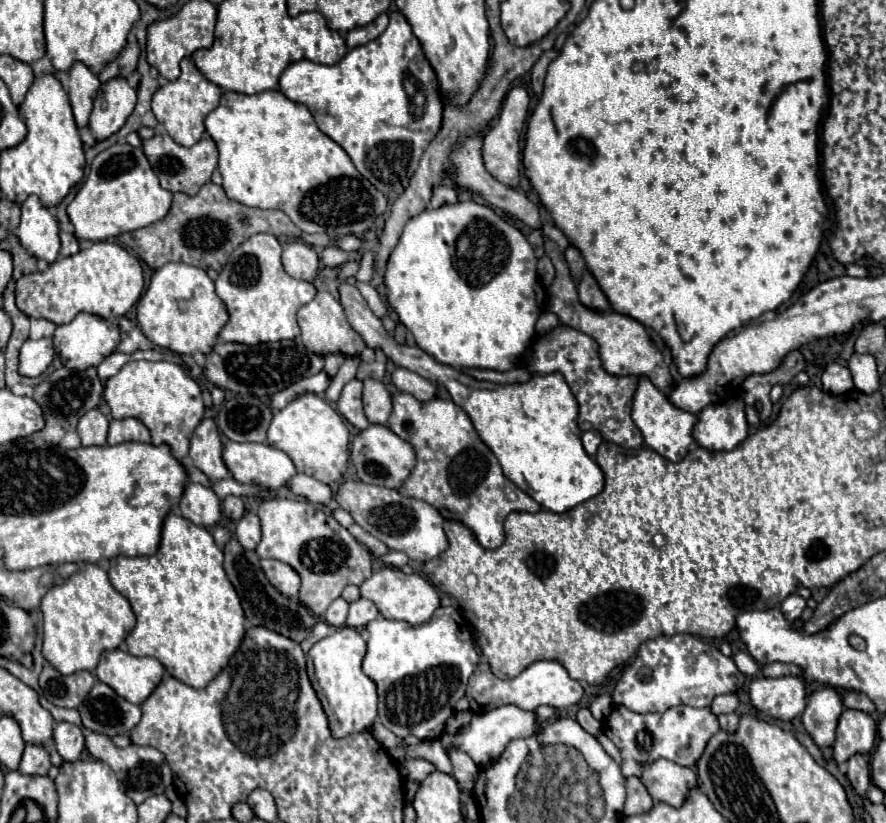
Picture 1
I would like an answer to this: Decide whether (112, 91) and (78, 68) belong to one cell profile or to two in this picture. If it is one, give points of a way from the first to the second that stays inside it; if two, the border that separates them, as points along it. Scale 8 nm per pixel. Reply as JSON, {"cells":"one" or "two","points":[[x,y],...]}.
{"cells":"two","points":[[88,127],[89,118],[92,114],[93,104],[96,100],[96,95],[100,90],[101,83]]}

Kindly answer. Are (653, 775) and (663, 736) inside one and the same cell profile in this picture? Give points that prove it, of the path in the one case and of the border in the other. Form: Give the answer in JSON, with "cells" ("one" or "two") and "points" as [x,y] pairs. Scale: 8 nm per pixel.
{"cells":"two","points":[[641,778],[644,765],[654,763],[658,759],[667,759],[672,761],[672,763],[682,765],[682,767],[696,769]]}

